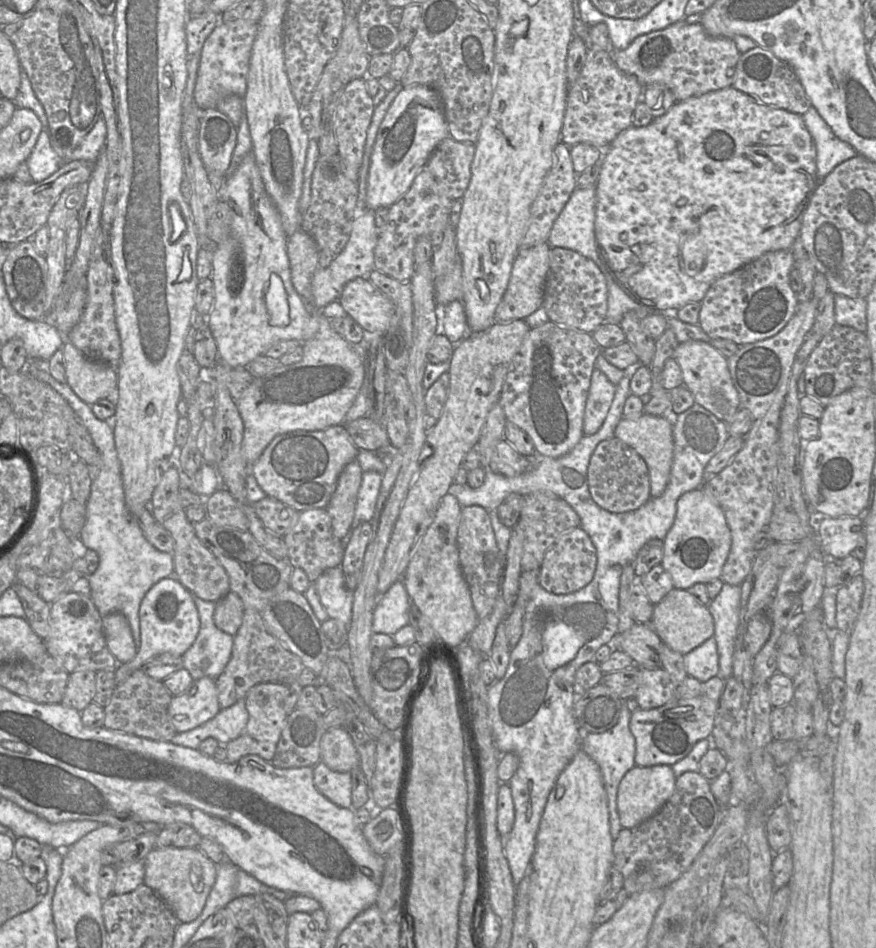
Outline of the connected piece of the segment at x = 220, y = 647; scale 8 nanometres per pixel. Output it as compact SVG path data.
M193 595L200 618L199 633L191 647L182 655L183 667L193 680L203 677L216 679L230 660L234 636L216 627L216 602Z

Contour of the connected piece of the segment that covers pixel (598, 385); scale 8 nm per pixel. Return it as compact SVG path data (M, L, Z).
M597 368L593 370L584 408L583 435L599 430L614 399L615 388L603 372Z

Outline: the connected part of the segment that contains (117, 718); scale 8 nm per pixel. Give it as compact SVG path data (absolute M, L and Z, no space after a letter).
M140 668L116 686L110 701L104 707L103 727L155 741L170 741L177 733L168 715L172 697L163 681L153 679Z

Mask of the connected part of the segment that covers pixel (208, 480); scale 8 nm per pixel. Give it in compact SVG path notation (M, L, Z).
M172 455L171 465L178 469L180 488L189 489L204 497L204 499L217 489L224 487L216 468L210 463L203 463L192 476L188 476L185 473L180 465L180 461L173 460Z

